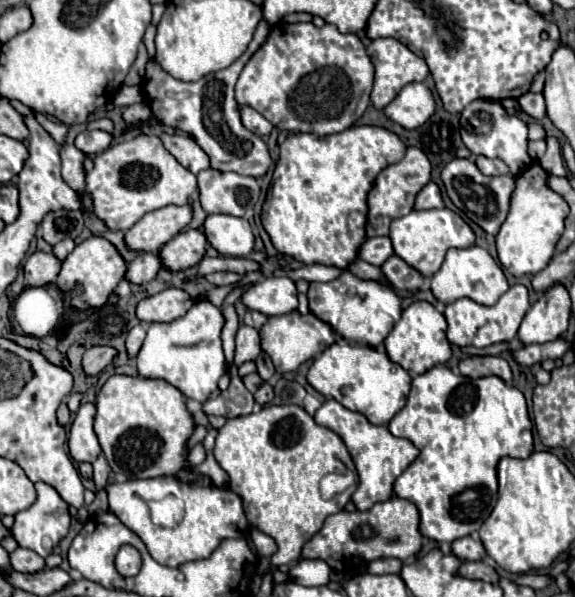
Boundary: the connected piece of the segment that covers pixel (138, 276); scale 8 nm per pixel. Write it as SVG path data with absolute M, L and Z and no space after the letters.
M140 252L136 256L136 260L130 262L128 272L126 272L126 280L134 282L134 284L146 284L146 282L156 278L160 268L162 268L162 260L158 254Z

